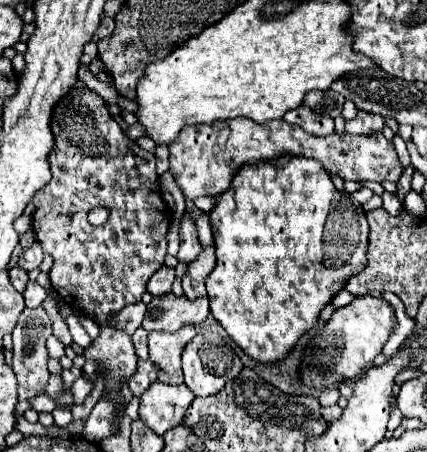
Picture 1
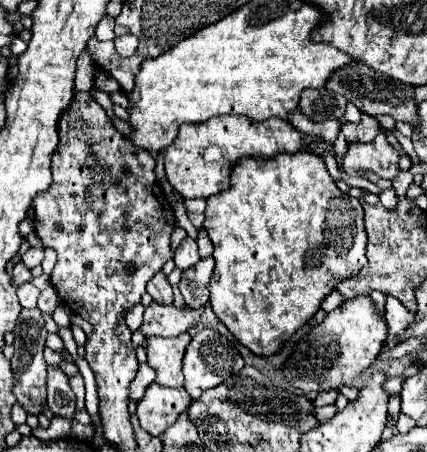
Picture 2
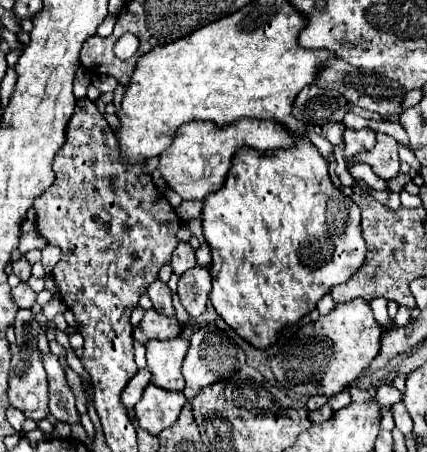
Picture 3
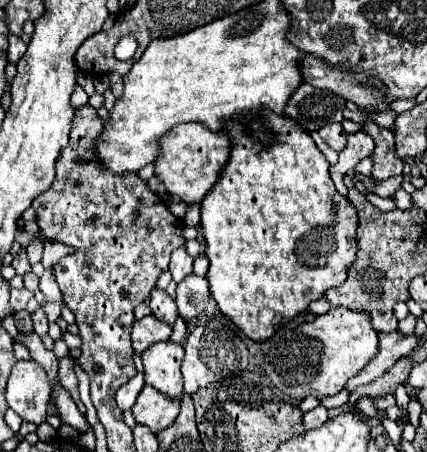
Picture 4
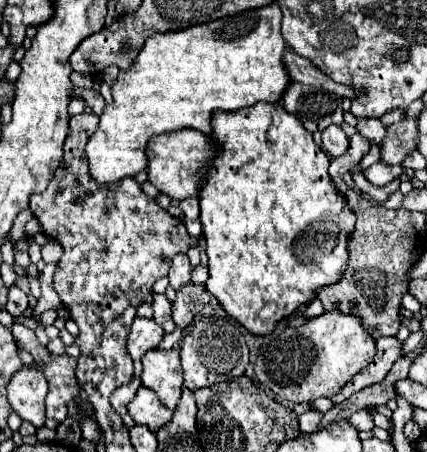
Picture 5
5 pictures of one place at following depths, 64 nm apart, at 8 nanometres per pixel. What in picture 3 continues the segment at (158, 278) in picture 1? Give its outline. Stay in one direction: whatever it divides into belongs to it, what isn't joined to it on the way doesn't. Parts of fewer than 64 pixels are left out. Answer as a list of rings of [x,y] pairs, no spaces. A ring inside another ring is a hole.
[[[160,280],[152,282],[148,288],[148,296],[150,296],[152,308],[156,308],[156,312],[160,312],[164,316],[174,316],[176,310],[172,306],[172,294],[164,282],[160,282]]]

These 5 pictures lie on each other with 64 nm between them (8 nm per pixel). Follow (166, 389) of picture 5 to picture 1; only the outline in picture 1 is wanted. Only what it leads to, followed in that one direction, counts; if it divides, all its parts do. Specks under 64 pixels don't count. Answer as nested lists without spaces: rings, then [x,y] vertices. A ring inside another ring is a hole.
[[[184,326],[180,332],[152,332],[148,334],[150,360],[160,368],[158,380],[164,384],[182,384],[182,366],[180,356],[188,340],[196,336],[196,326]]]

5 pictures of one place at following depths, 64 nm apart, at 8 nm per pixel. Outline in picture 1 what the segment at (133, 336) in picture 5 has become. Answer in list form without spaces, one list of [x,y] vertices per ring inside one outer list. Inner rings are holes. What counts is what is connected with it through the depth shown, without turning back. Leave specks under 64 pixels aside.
[[[174,294],[156,296],[148,304],[142,328],[146,332],[178,332],[186,324],[202,324],[208,312],[208,298],[188,300],[186,296],[176,298]]]

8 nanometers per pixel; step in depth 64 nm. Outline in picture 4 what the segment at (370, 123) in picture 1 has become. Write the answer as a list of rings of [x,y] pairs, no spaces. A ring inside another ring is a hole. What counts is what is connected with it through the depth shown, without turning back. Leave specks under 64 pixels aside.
[[[366,132],[348,134],[348,144],[346,144],[346,148],[340,152],[338,162],[336,162],[334,166],[330,166],[330,176],[332,176],[332,180],[334,180],[334,184],[336,184],[336,190],[338,190],[340,194],[344,194],[344,196],[348,194],[348,188],[346,188],[346,184],[342,182],[344,174],[352,172],[362,158],[366,158],[366,156],[372,154],[372,150],[374,150],[374,142],[372,142],[372,138],[370,138]]]

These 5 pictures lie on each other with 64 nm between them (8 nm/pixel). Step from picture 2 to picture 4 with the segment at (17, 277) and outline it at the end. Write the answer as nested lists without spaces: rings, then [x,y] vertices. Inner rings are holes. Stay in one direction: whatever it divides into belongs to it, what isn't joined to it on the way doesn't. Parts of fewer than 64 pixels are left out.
[[[20,250],[20,252],[14,256],[12,266],[16,268],[16,274],[20,274],[20,276],[24,276],[26,272],[30,272],[30,262],[28,262],[28,258],[26,258],[26,250]]]

